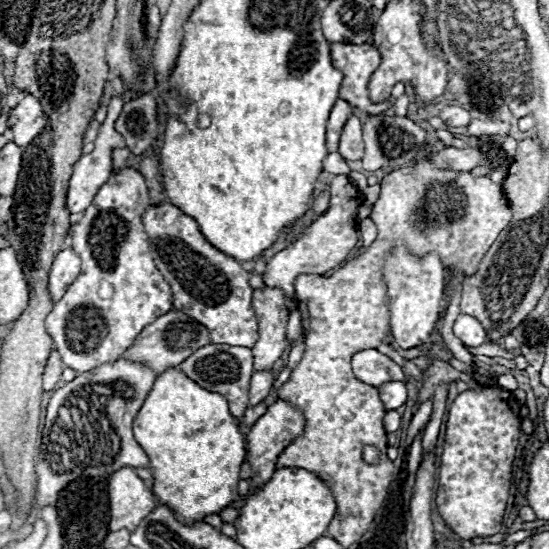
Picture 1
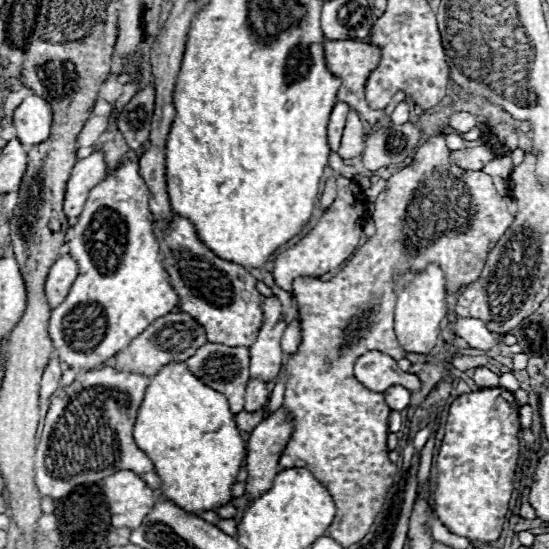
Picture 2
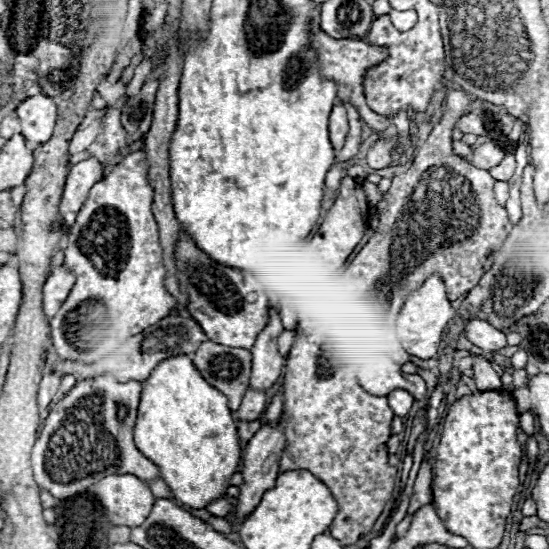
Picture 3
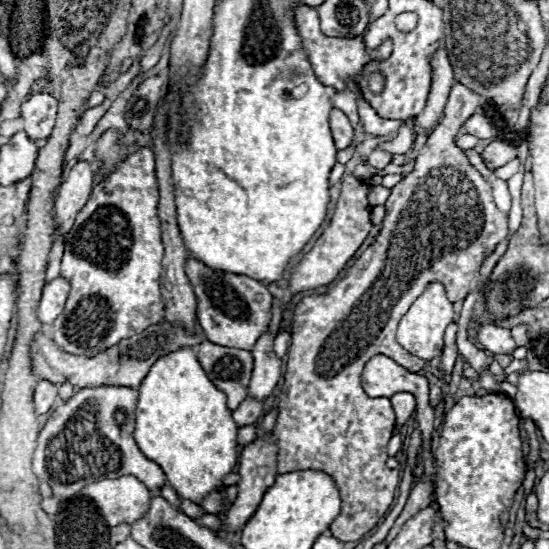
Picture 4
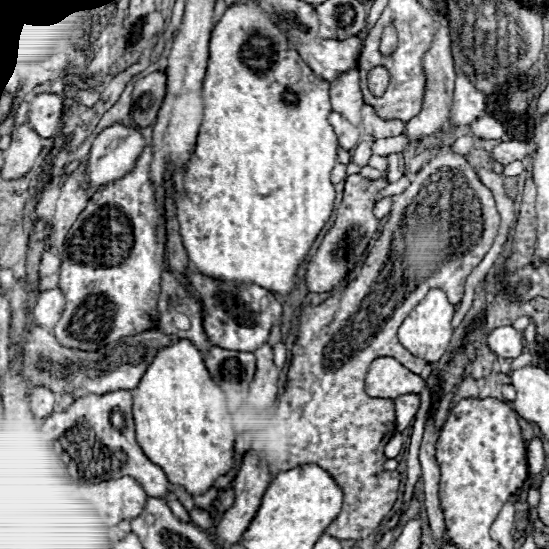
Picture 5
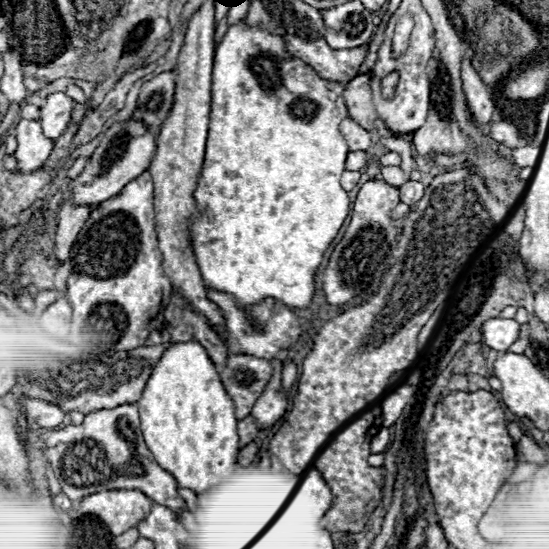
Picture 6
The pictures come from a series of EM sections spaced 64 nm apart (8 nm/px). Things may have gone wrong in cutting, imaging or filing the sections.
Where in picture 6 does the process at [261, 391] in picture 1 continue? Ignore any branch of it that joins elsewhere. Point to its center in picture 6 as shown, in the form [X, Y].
[248, 430]

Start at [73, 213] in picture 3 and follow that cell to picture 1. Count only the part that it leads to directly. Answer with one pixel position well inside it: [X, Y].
[92, 171]

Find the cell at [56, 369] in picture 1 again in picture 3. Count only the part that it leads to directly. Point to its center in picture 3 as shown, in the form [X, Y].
[50, 387]

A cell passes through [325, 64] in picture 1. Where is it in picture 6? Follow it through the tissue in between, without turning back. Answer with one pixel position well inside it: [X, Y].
[270, 195]

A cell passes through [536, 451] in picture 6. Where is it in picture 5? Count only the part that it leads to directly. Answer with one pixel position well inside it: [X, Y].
[536, 457]

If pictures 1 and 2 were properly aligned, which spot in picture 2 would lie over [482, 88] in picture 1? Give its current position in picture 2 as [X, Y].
[482, 88]

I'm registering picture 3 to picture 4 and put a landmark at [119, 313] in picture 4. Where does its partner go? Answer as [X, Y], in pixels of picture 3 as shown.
[119, 313]

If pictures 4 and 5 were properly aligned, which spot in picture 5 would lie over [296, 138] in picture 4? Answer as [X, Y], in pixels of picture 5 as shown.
[296, 138]

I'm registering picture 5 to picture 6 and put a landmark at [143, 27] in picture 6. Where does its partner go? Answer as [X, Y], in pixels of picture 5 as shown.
[138, 24]

